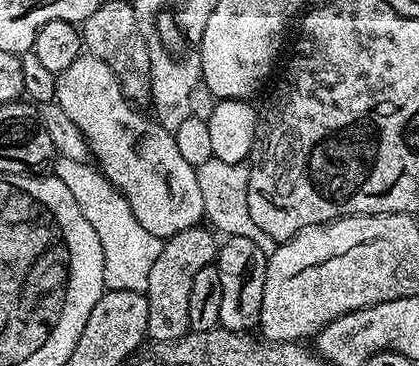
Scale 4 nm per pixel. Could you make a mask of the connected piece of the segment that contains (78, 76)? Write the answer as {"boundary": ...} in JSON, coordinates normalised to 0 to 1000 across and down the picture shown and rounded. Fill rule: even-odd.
{"boundary":[[[205,142],[191,145],[189,158],[134,210],[131,276],[155,317],[184,339],[210,413],[236,440],[234,462],[294,530],[339,623],[396,656],[425,628],[461,623],[487,604],[468,456],[437,434],[415,366],[384,350],[368,320],[351,314],[348,322],[296,268],[270,197],[260,197],[241,164]]]}

